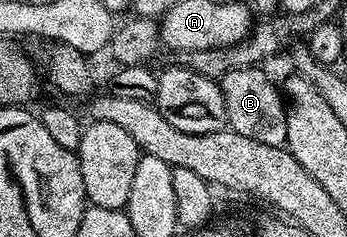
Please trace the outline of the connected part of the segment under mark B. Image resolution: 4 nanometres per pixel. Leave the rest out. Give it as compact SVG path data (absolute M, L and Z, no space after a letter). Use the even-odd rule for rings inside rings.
M261 66L235 68L235 72L227 72L219 80L225 120L228 129L239 132L239 136L247 136L250 140L259 140L259 144L285 146L287 140L287 112L282 91L269 79L269 74Z

